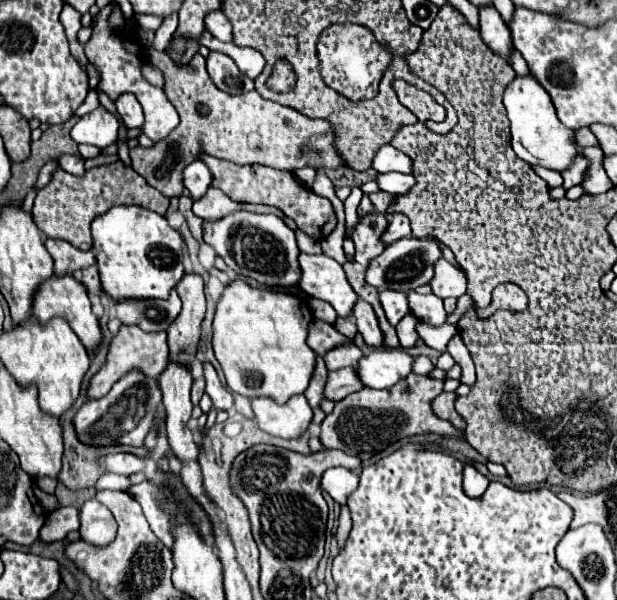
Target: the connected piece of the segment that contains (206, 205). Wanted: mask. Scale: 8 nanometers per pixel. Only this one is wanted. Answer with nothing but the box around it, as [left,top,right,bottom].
[193,189,285,221]

